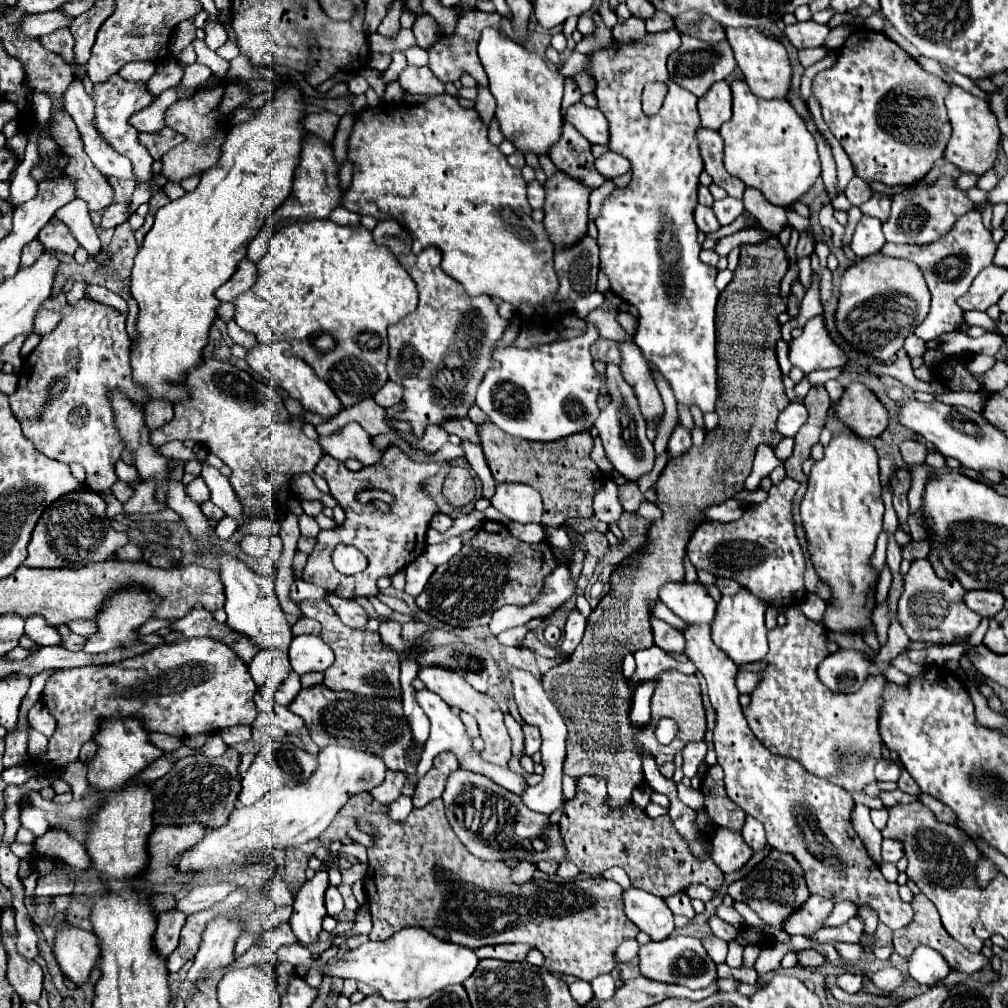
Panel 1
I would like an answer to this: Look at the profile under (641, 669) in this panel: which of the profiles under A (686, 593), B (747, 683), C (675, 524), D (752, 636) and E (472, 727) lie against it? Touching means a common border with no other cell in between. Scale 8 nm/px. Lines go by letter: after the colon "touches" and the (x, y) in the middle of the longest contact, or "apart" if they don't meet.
A: apart
B: apart
C: touches (676, 669)
D: apart
E: apart

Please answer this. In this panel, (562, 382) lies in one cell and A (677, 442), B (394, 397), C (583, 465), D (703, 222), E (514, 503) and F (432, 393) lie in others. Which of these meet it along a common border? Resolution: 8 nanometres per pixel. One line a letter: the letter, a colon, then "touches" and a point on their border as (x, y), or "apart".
A: apart
B: apart
C: touches (531, 439)
D: apart
E: apart
F: touches (485, 373)

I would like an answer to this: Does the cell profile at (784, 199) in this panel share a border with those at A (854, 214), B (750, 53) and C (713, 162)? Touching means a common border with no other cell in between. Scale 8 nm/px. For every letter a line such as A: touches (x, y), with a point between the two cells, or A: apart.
A: apart
B: touches (761, 97)
C: touches (724, 164)

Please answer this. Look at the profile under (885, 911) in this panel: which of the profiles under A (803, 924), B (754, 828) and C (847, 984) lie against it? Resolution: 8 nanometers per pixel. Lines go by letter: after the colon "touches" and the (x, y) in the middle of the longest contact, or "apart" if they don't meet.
A: touches (823, 897)
B: touches (761, 825)
C: apart

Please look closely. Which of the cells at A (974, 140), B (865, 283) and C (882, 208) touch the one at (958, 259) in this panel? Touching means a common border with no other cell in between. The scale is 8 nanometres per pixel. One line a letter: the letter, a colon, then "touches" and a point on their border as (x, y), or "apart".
A: apart
B: touches (924, 279)
C: apart

